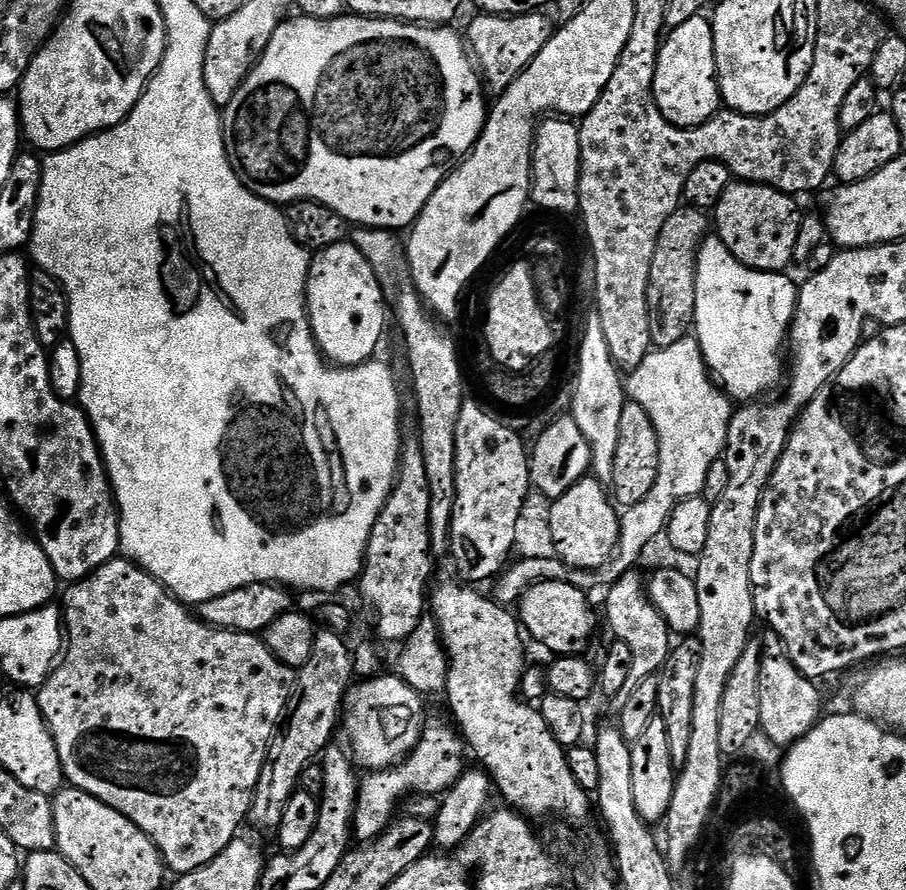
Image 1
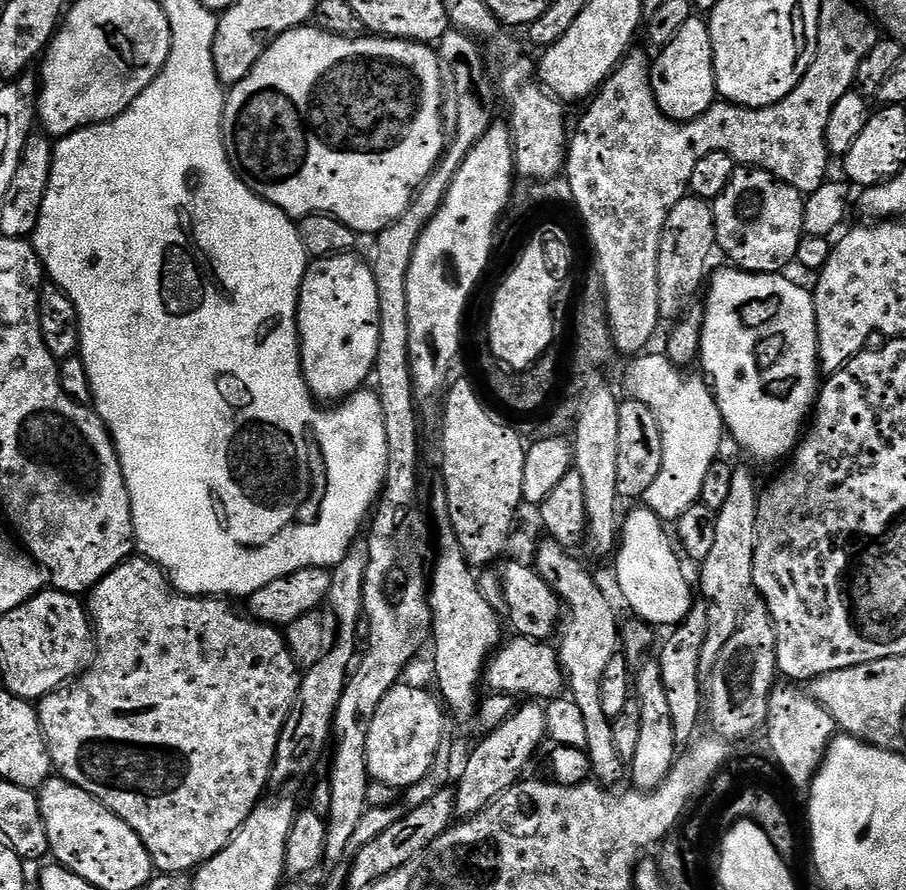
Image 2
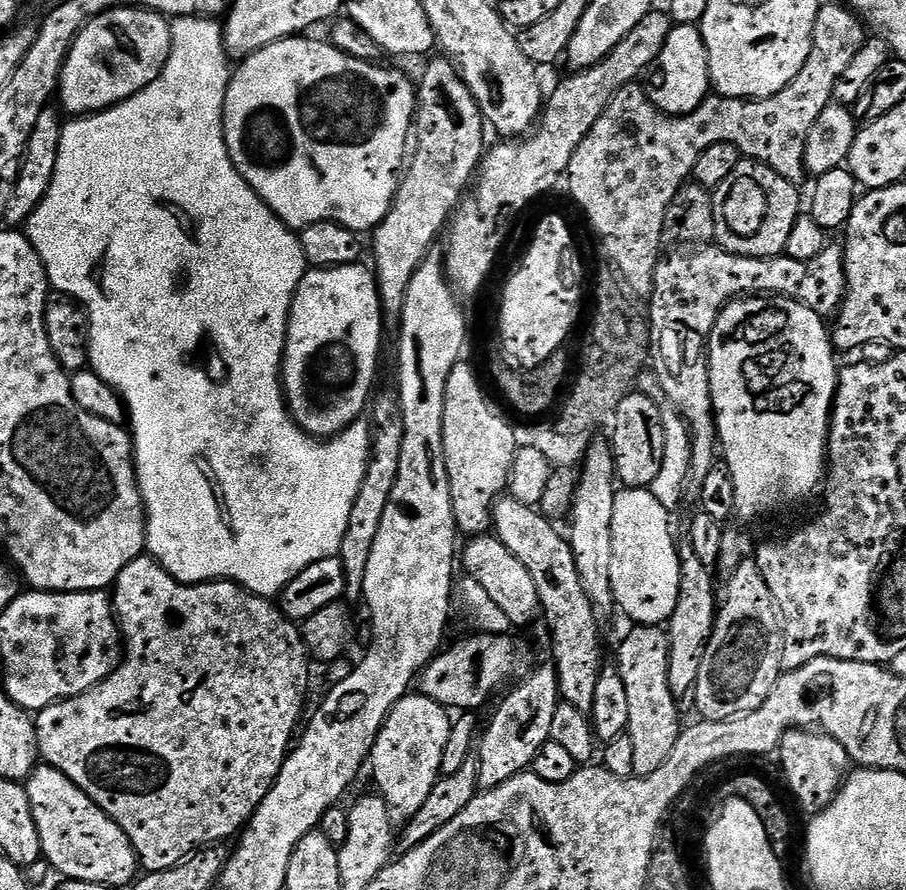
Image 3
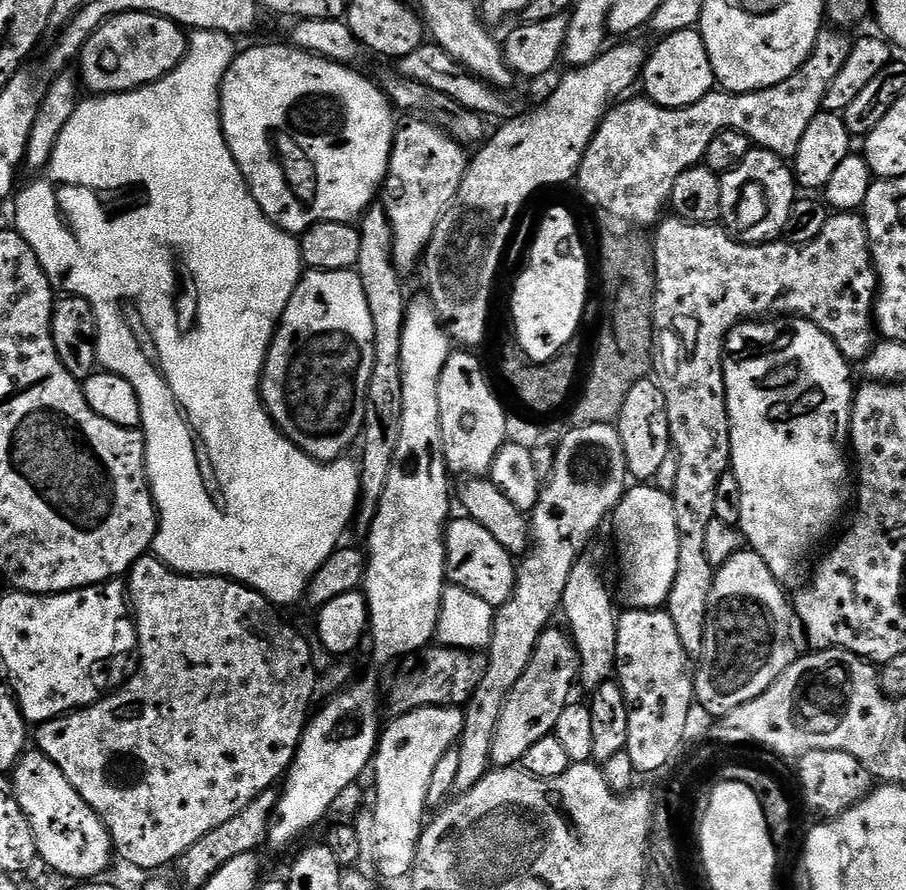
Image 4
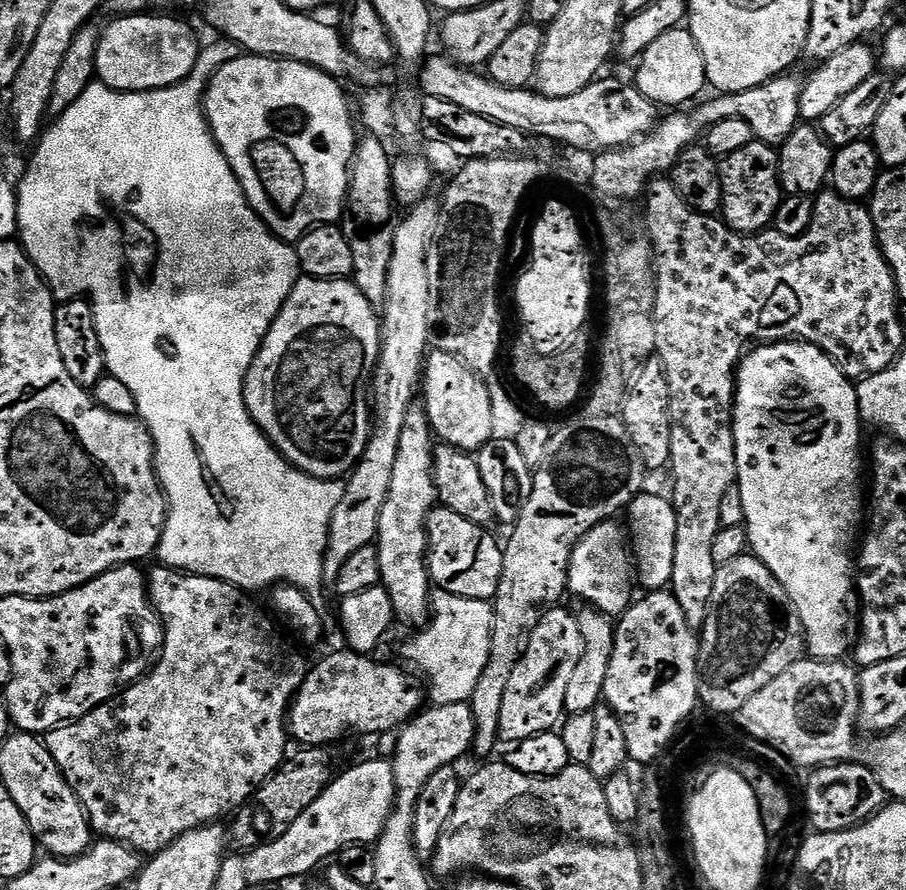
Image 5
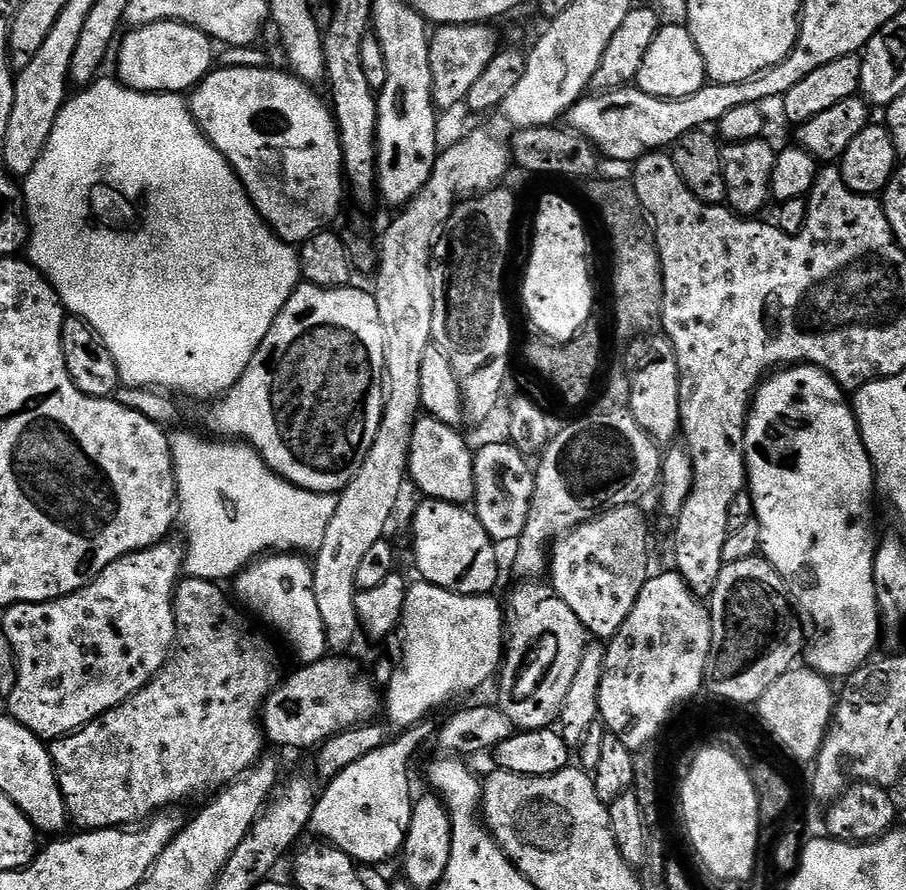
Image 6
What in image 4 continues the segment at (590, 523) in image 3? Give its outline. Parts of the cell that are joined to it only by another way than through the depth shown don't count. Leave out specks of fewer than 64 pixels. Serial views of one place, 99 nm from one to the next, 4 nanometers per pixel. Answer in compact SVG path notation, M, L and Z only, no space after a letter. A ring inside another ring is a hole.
M581 558L570 570L562 601L562 616L568 619L566 625L578 657L578 680L588 690L597 688L602 682L613 679L616 667L616 643L618 642L618 607L612 601L606 585L600 581L600 572L588 561Z

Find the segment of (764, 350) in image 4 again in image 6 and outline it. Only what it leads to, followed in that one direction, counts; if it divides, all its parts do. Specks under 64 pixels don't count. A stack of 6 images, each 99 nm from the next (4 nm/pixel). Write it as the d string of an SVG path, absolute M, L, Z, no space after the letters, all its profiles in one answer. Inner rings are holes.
M798 364L785 367L775 374L769 375L756 389L748 409L748 424L744 427L744 461L748 467L747 491L752 491L752 508L754 519L760 523L760 546L763 559L769 560L774 570L780 574L784 587L790 593L791 599L798 605L798 615L804 630L803 659L807 667L819 676L829 678L847 678L857 672L863 664L873 659L872 651L876 643L882 640L882 625L880 622L880 604L876 600L876 583L874 582L874 558L878 547L878 535L872 525L872 499L877 499L876 470L870 462L870 454L866 454L866 446L860 437L856 425L856 413L852 410L845 389L821 368L812 364Z

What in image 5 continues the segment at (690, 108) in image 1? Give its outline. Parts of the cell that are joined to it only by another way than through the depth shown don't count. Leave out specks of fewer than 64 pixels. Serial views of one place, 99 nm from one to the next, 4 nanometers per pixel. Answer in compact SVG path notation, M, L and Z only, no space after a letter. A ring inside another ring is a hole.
M681 26L674 30L666 30L666 34L662 34L662 38L654 38L654 42L650 42L648 49L644 51L644 55L639 57L638 65L640 69L636 72L634 83L638 90L642 90L642 94L646 94L646 98L650 98L658 106L664 104L676 104L672 106L684 106L687 100L692 100L699 94L703 88L706 88L704 78L704 59L698 50L698 42L694 42L692 33L687 27Z

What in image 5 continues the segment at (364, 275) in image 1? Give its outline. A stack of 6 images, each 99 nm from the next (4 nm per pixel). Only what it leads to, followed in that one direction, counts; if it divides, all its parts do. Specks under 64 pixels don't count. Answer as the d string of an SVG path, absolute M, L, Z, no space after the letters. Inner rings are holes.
M301 275L296 285L292 288L290 298L282 306L282 310L274 318L258 354L248 371L248 377L244 383L244 401L254 418L254 422L268 436L268 441L273 444L279 452L295 468L300 468L306 474L316 476L319 480L340 480L347 477L355 469L356 461L362 458L362 454L368 445L370 435L370 392L368 396L368 383L374 380L374 373L378 367L380 358L380 346L382 343L382 324L378 319L377 309L372 303L356 289L351 279L346 280L316 280L312 276Z

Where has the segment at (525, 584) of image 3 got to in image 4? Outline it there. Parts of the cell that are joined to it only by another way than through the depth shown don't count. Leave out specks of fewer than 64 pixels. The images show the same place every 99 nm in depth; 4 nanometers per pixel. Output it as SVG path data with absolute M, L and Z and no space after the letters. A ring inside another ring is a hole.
M467 518L453 519L444 530L446 566L444 574L449 585L462 587L478 595L494 609L504 605L512 596L516 585L516 569L513 557L498 543L486 526Z

